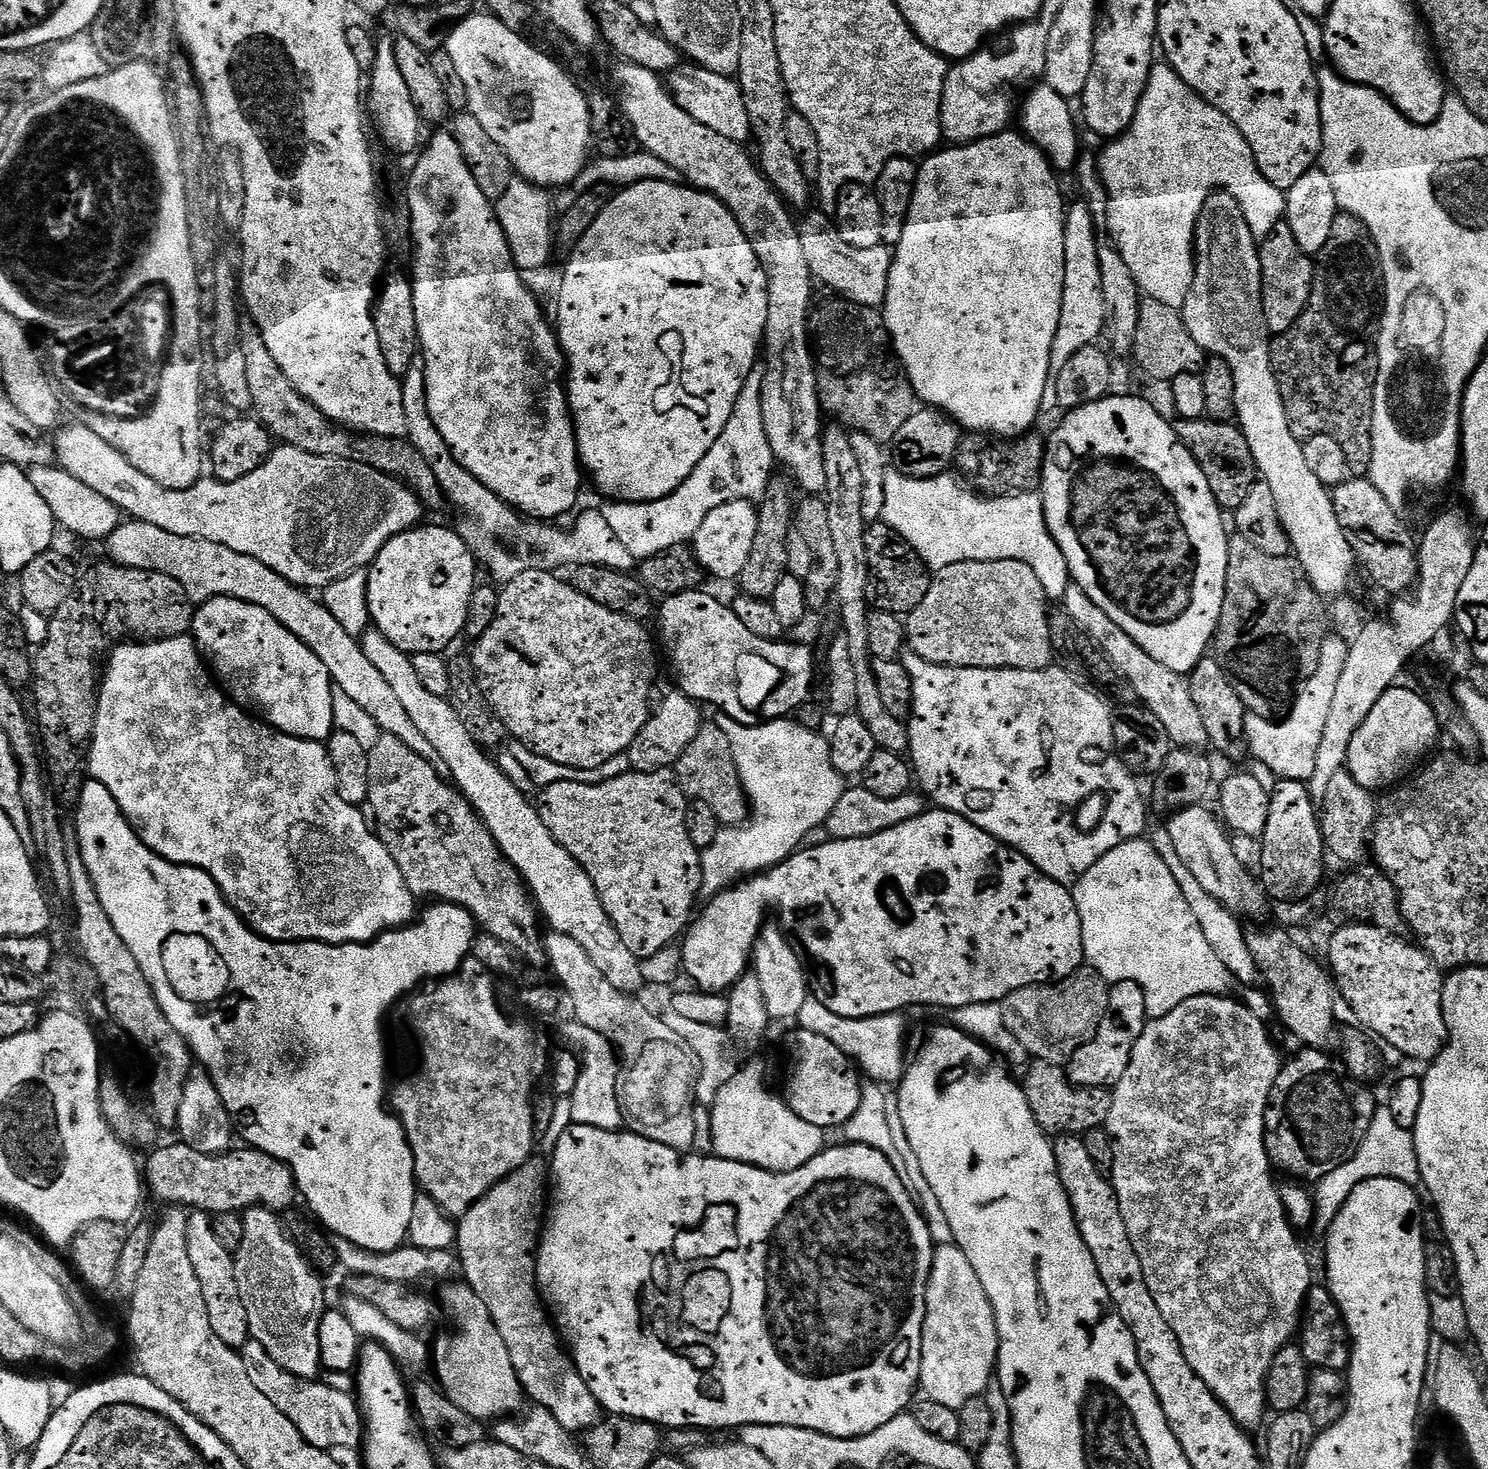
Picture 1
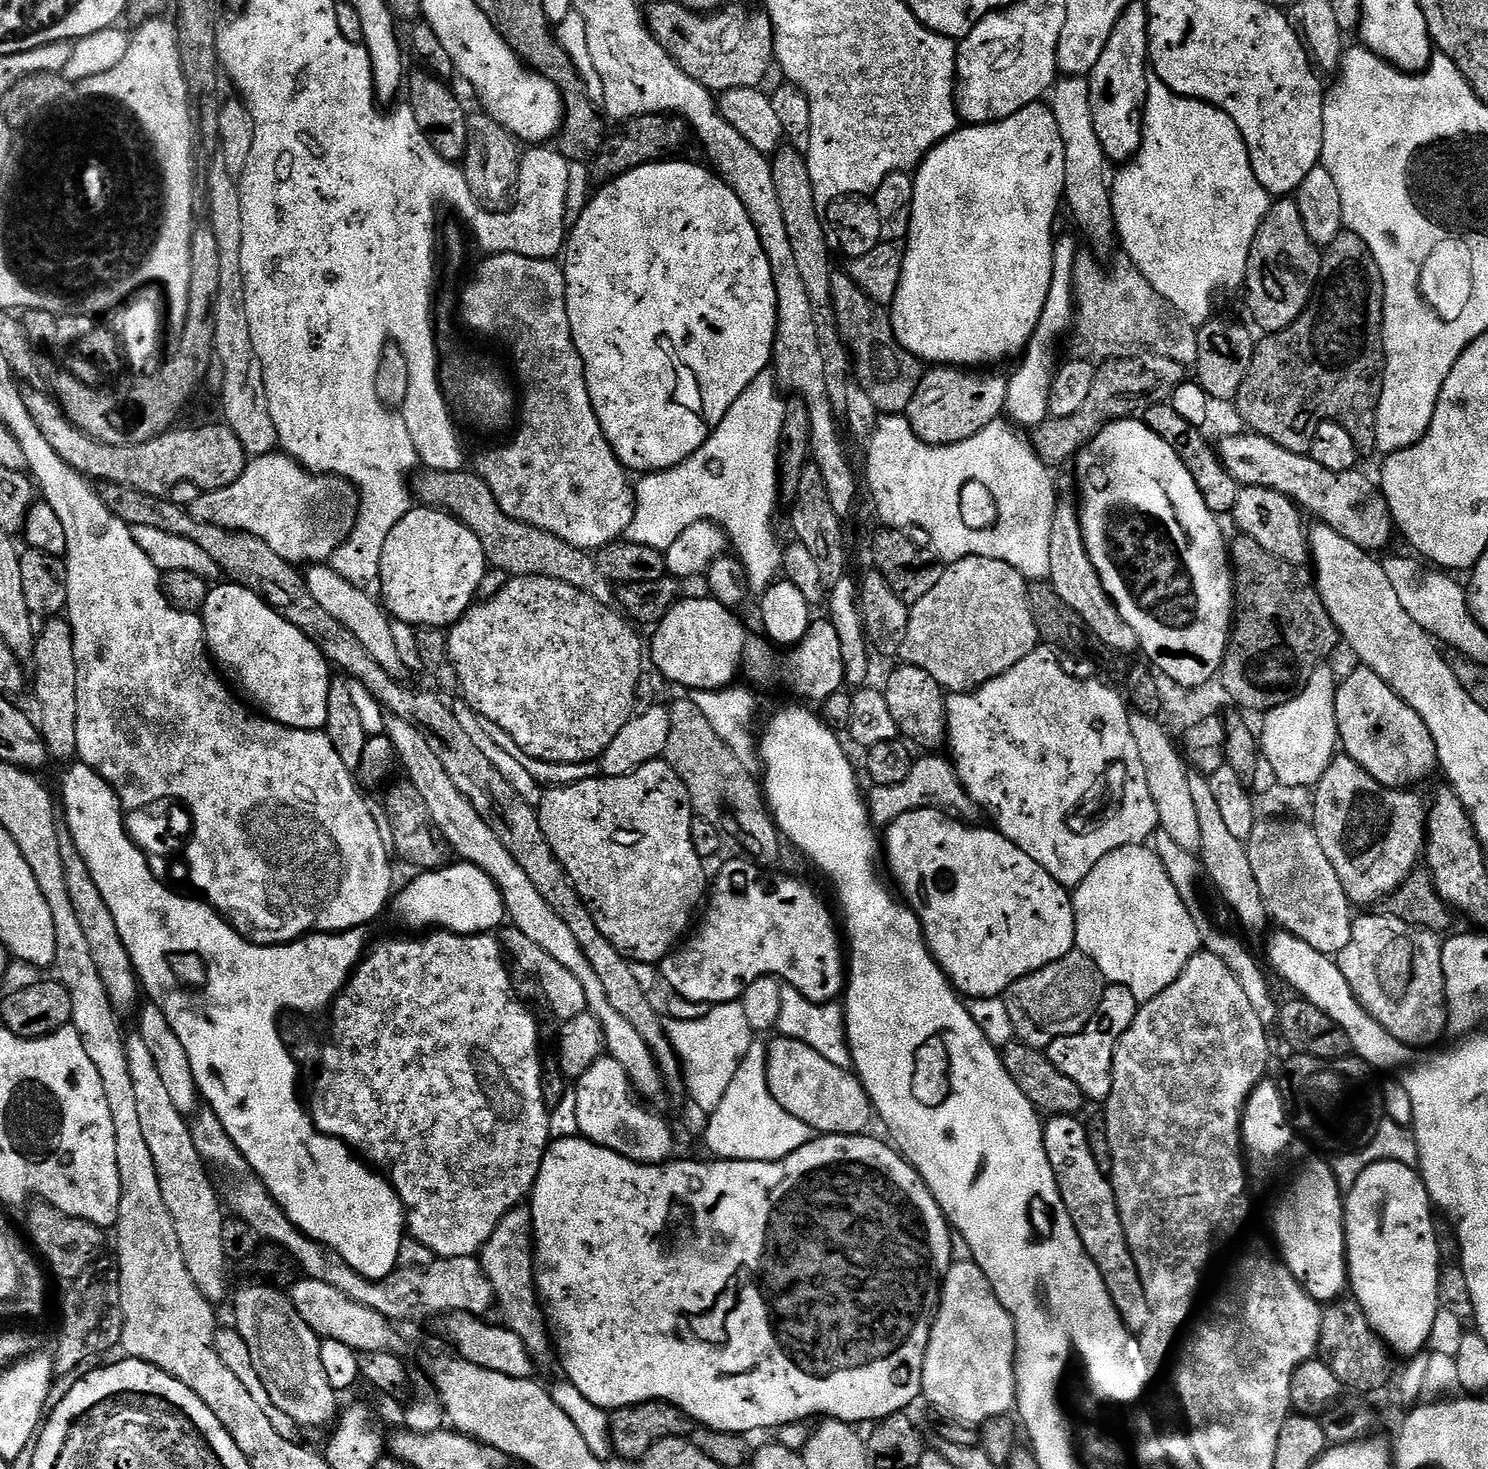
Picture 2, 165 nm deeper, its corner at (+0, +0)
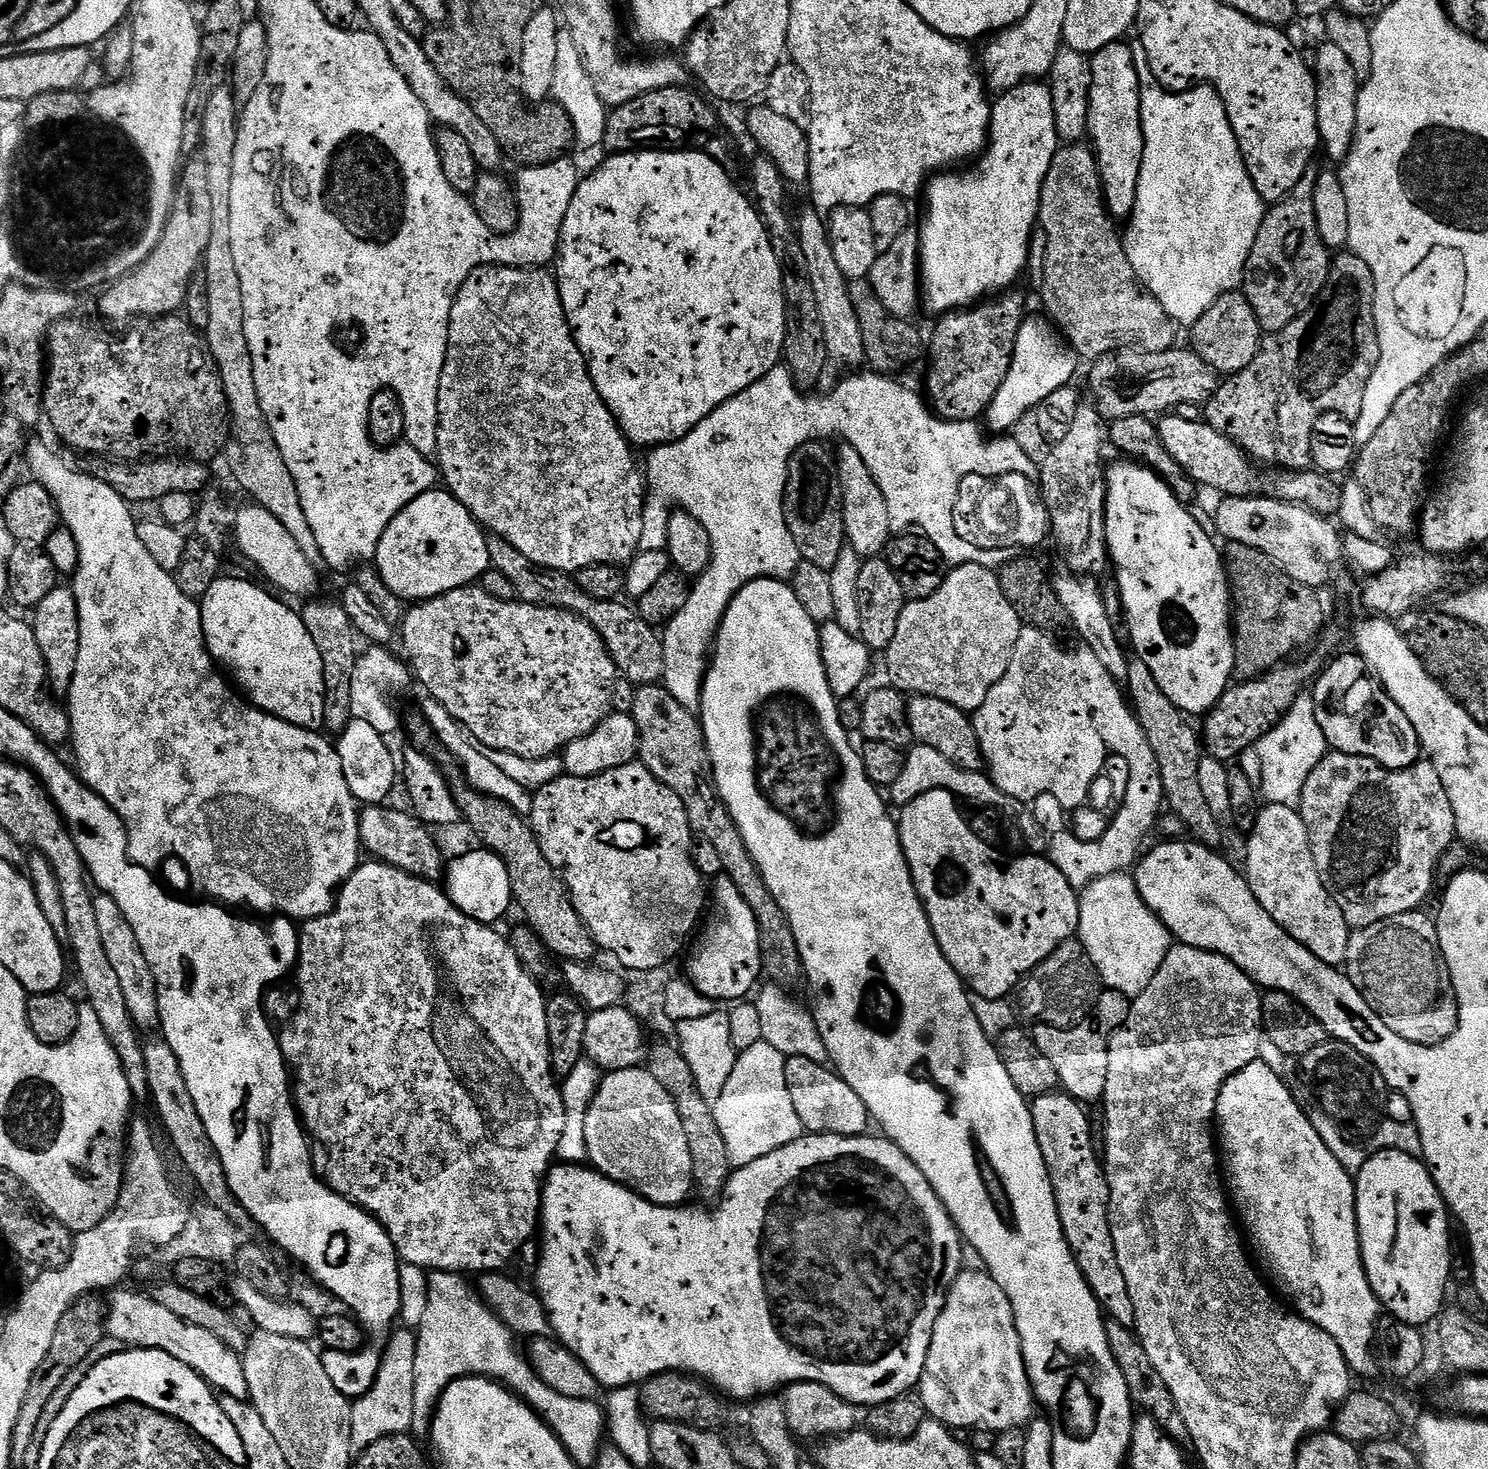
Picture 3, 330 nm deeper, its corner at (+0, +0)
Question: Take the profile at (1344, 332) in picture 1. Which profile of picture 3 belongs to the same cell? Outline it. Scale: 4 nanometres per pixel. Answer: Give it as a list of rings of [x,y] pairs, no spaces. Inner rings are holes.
[[[1350,250],[1341,251],[1337,256],[1340,257],[1337,260],[1335,257],[1329,263],[1326,286],[1322,286],[1322,290],[1316,295],[1316,301],[1298,319],[1290,322],[1290,326],[1286,326],[1278,333],[1265,335],[1260,341],[1260,349],[1254,358],[1254,362],[1250,362],[1250,366],[1246,366],[1246,370],[1236,373],[1235,376],[1227,377],[1202,408],[1203,419],[1211,428],[1218,430],[1218,434],[1226,434],[1226,438],[1230,438],[1243,452],[1248,453],[1253,461],[1264,466],[1273,464],[1273,469],[1276,470],[1303,470],[1313,467],[1313,422],[1327,412],[1333,412],[1346,417],[1347,420],[1355,421],[1356,416],[1362,414],[1362,397],[1366,395],[1366,382],[1370,382],[1370,374],[1374,374],[1374,370],[1380,361],[1380,347],[1378,346],[1376,319],[1374,318],[1374,274],[1370,274],[1370,266],[1366,266],[1366,262],[1362,262],[1362,258],[1358,258]]]

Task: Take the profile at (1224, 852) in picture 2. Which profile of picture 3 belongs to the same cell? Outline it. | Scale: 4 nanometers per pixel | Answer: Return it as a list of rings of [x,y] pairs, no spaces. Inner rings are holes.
[[[1135,658],[1129,659],[1126,694],[1130,699],[1132,711],[1136,713],[1136,721],[1140,724],[1144,737],[1150,742],[1150,750],[1154,750],[1154,758],[1158,762],[1158,770],[1162,774],[1164,799],[1167,807],[1170,809],[1171,815],[1177,816],[1183,822],[1185,829],[1189,833],[1193,832],[1196,835],[1193,837],[1199,843],[1216,846],[1216,843],[1220,840],[1220,825],[1222,824],[1211,813],[1200,786],[1198,786],[1198,766],[1202,757],[1202,740],[1198,735],[1197,729],[1195,732],[1188,725],[1189,717],[1181,712],[1178,706],[1174,706],[1174,702],[1170,702],[1170,698],[1166,698],[1166,693],[1163,692],[1162,686],[1158,686],[1158,681],[1154,678],[1154,674],[1150,674],[1150,666],[1146,666],[1146,662]]]

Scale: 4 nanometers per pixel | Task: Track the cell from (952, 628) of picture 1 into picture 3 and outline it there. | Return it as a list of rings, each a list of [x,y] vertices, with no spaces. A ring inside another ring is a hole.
[[[957,564],[945,575],[942,586],[938,586],[938,590],[934,590],[934,594],[930,598],[908,600],[905,603],[902,614],[898,618],[898,630],[894,630],[894,638],[886,650],[888,676],[892,679],[889,680],[891,687],[905,694],[937,696],[950,702],[950,706],[958,706],[963,712],[975,713],[976,709],[982,706],[982,702],[986,702],[986,694],[990,694],[990,690],[1000,681],[1002,674],[1006,674],[1006,670],[1010,666],[1010,658],[1014,654],[1014,646],[1018,646],[1021,627],[1020,615],[1014,610],[1014,606],[1010,606],[1010,598],[1006,598],[1006,594],[1002,594],[999,575],[993,569],[981,564]]]

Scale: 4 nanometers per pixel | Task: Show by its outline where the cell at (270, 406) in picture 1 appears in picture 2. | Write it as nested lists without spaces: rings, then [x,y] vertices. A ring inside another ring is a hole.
[[[470,470],[419,471],[410,482],[415,499],[425,507],[439,508],[449,512],[455,520],[465,524],[467,528],[482,542],[484,557],[495,571],[505,572],[509,578],[513,576],[545,576],[558,582],[566,582],[566,586],[574,586],[574,590],[582,590],[590,594],[600,604],[611,605],[614,600],[613,585],[598,570],[595,559],[581,548],[574,548],[554,538],[554,534],[531,528],[529,524],[518,522],[505,514],[493,492],[479,475]]]

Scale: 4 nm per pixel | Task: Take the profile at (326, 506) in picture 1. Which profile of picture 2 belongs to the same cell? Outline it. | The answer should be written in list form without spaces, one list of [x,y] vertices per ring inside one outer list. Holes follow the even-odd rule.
[[[283,454],[249,459],[246,470],[242,478],[238,478],[238,482],[222,490],[203,493],[190,507],[195,520],[260,538],[262,542],[266,542],[266,546],[270,546],[270,550],[274,550],[274,554],[278,554],[278,558],[297,566],[311,566],[331,561],[336,548],[344,544],[351,534],[356,522],[357,509],[358,493],[347,480],[331,474],[309,472],[297,460]]]

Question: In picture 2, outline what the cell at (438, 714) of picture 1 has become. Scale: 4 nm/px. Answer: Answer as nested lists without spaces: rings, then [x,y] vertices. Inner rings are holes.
[[[327,563],[311,565],[307,569],[304,581],[315,601],[322,606],[322,610],[326,610],[326,614],[330,614],[334,622],[342,622],[342,626],[346,626],[346,630],[350,630],[350,634],[354,634],[354,638],[358,638],[358,642],[366,646],[370,658],[374,658],[374,662],[378,662],[382,670],[386,670],[394,677],[399,677],[405,671],[404,663],[398,658],[394,638],[390,635],[392,624],[390,618],[382,607],[381,601],[375,595],[372,597],[368,593],[371,591],[346,582]]]

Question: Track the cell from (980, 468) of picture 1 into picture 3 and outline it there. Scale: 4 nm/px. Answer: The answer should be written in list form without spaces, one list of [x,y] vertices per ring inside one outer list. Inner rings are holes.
[[[1173,346],[1167,352],[1137,352],[1135,350],[1121,350],[1108,352],[1099,356],[1091,365],[1092,392],[1095,403],[1100,409],[1105,421],[1111,422],[1127,416],[1155,417],[1157,414],[1171,413],[1180,403],[1194,403],[1203,406],[1220,387],[1221,377],[1202,358],[1187,347]]]

